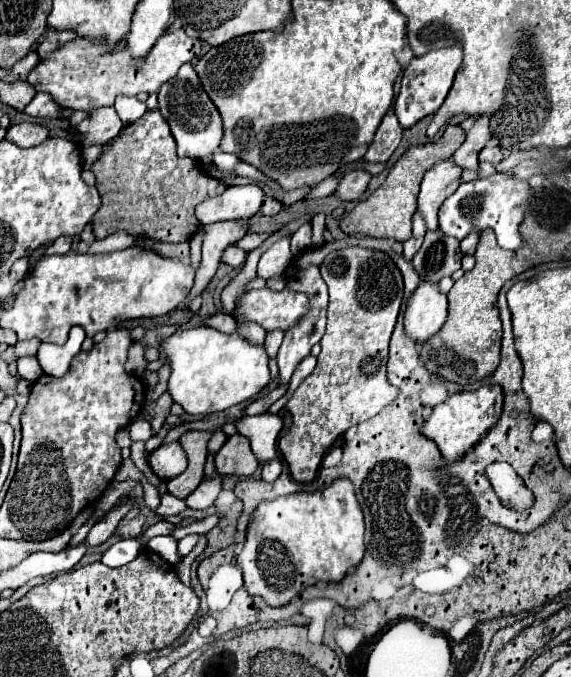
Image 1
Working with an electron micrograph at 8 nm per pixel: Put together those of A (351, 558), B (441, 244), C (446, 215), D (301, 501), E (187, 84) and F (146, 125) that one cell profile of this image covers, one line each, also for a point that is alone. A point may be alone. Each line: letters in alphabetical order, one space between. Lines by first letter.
A D
B
C
E
F

